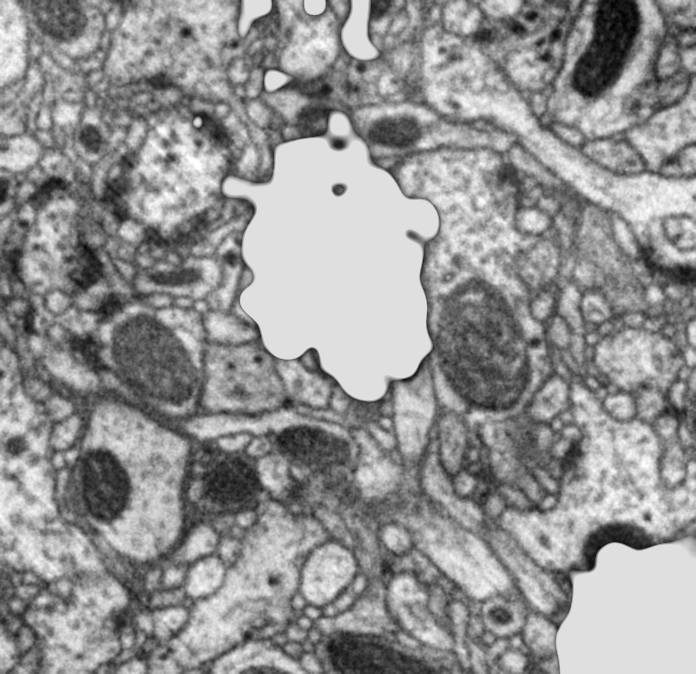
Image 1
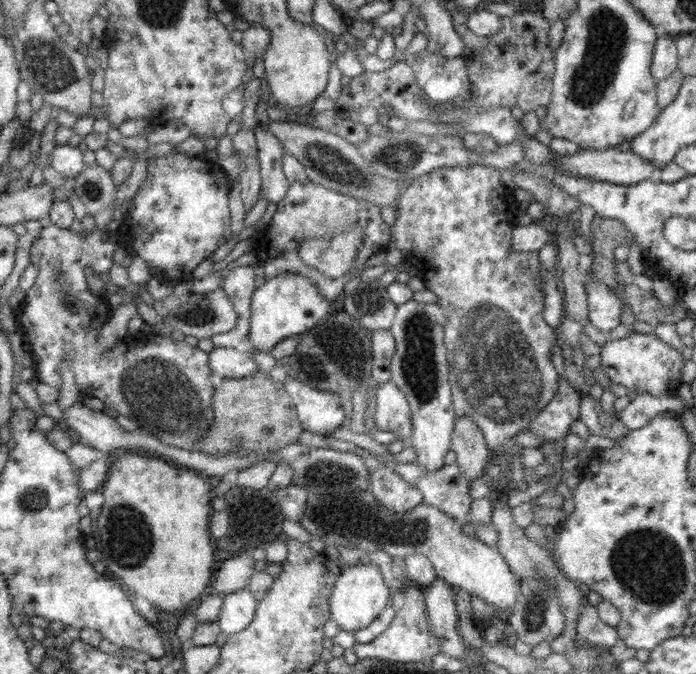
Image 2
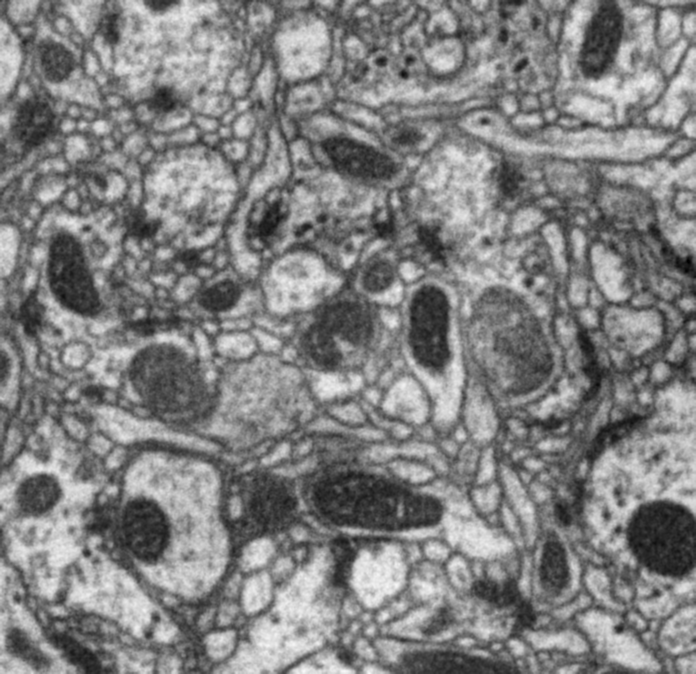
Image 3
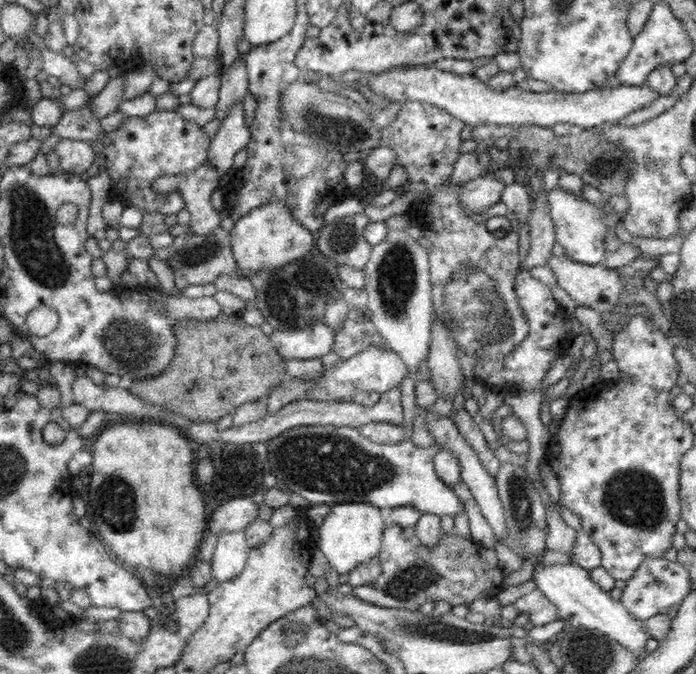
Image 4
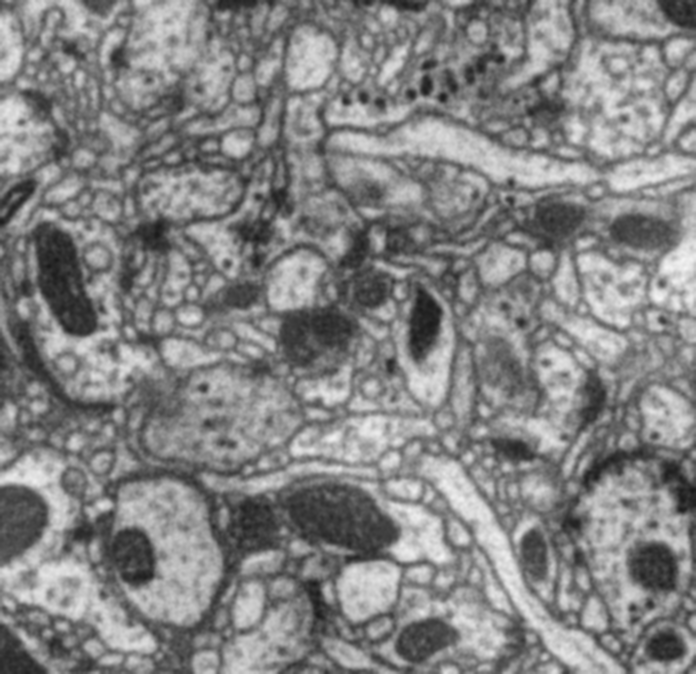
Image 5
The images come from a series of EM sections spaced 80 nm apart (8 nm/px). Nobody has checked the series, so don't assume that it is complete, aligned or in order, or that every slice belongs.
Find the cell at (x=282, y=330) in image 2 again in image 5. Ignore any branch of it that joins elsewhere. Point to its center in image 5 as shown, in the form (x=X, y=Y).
(x=302, y=279)

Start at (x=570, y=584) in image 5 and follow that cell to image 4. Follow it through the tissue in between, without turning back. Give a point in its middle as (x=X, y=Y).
(x=560, y=538)

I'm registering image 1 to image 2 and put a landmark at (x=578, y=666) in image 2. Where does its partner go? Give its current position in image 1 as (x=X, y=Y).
(x=544, y=654)

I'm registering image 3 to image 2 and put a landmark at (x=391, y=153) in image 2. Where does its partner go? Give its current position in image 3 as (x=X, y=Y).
(x=395, y=133)

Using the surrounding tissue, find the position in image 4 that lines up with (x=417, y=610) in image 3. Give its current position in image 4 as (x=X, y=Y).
(x=387, y=574)

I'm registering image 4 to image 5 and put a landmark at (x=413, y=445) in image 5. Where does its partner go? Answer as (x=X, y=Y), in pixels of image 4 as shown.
(x=392, y=387)

